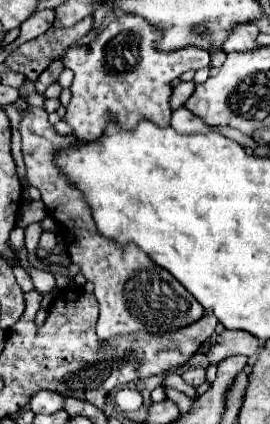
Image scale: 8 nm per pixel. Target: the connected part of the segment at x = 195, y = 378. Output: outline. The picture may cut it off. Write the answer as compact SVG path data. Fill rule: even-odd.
M198 367L198 369L188 369L188 371L182 373L182 377L184 377L184 381L186 381L188 385L198 387L198 385L202 385L202 383L206 381L206 371L204 371L202 367Z

